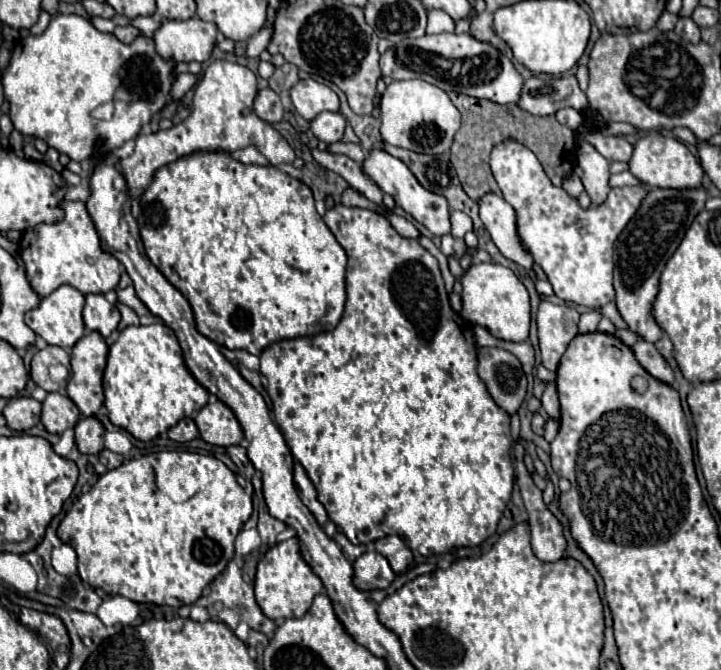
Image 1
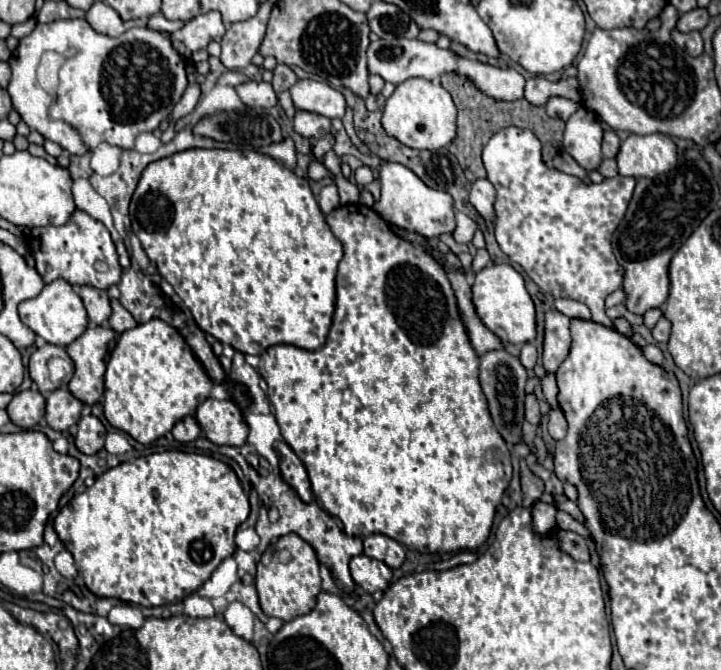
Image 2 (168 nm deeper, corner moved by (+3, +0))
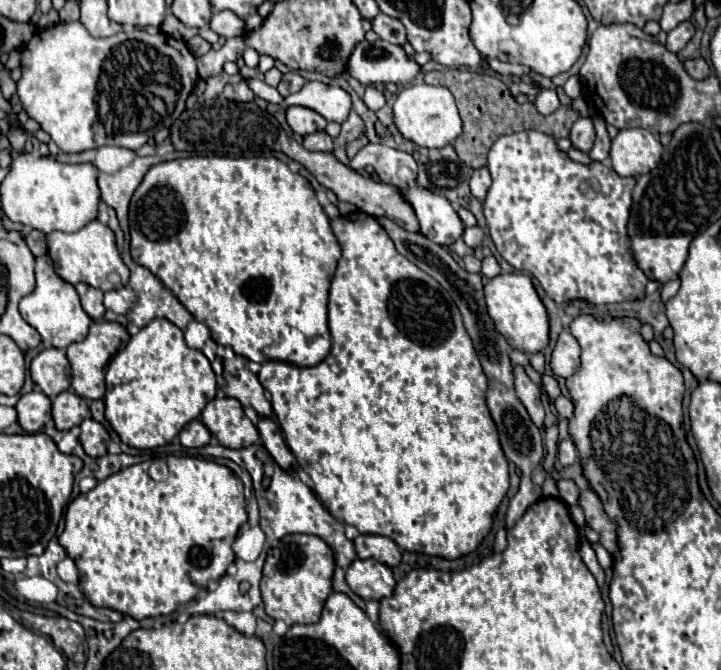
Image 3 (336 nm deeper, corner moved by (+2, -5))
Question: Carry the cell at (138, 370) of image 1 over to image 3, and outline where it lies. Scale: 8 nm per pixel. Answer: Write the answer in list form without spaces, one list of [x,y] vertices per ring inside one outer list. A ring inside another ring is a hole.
[[[163,318],[131,336],[129,344],[111,358],[105,380],[105,418],[123,444],[139,450],[169,444],[217,394],[217,378],[207,356],[189,348],[183,332]]]

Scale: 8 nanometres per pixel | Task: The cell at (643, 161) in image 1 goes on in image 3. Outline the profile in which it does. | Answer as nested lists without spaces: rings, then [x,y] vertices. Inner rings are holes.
[[[623,128],[611,140],[611,166],[619,176],[641,176],[651,172],[661,160],[663,146],[645,128]]]

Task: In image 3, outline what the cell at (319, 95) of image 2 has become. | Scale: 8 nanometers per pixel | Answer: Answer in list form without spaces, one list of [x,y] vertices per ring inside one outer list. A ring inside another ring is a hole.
[[[307,82],[299,92],[287,96],[283,106],[307,106],[319,112],[325,120],[345,122],[351,110],[351,96],[339,88],[323,82]]]

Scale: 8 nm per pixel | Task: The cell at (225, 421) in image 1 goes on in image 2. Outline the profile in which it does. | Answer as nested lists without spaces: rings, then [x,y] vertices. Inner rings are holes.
[[[206,399],[196,409],[196,421],[204,437],[216,445],[244,445],[248,437],[248,425],[242,419],[234,401]]]

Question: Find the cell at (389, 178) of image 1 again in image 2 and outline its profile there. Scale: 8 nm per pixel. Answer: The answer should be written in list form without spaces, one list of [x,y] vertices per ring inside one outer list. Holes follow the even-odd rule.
[[[382,161],[380,177],[382,177],[380,181],[382,199],[374,205],[374,211],[378,211],[378,215],[382,215],[390,225],[416,231],[428,239],[454,231],[452,197],[448,193],[426,187],[408,167],[400,163],[392,163],[392,161]]]

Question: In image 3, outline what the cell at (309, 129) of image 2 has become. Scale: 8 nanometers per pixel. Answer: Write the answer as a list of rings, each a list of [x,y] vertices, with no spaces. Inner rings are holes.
[[[289,106],[287,108],[287,124],[291,126],[291,130],[295,134],[305,136],[305,134],[313,134],[313,132],[325,130],[327,120],[321,114],[317,114],[315,110],[311,110],[311,108]]]

